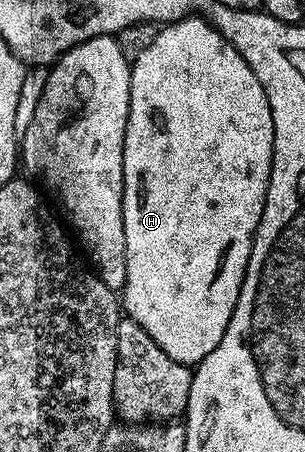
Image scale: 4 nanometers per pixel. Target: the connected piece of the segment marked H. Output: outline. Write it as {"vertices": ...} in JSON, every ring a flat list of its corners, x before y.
{"vertices":[[198,16,182,18,179,22,164,25,159,34,137,56,131,67,131,111,127,117,127,131,123,141,123,223,125,224,125,256,127,275,121,291,121,306,126,317,132,318,152,340,175,362,191,368,202,362,225,336,225,328,233,316,239,289,249,264,255,229,261,220,267,199,267,182,271,179,273,156,273,116,265,88,253,76,253,68,211,27]]}

